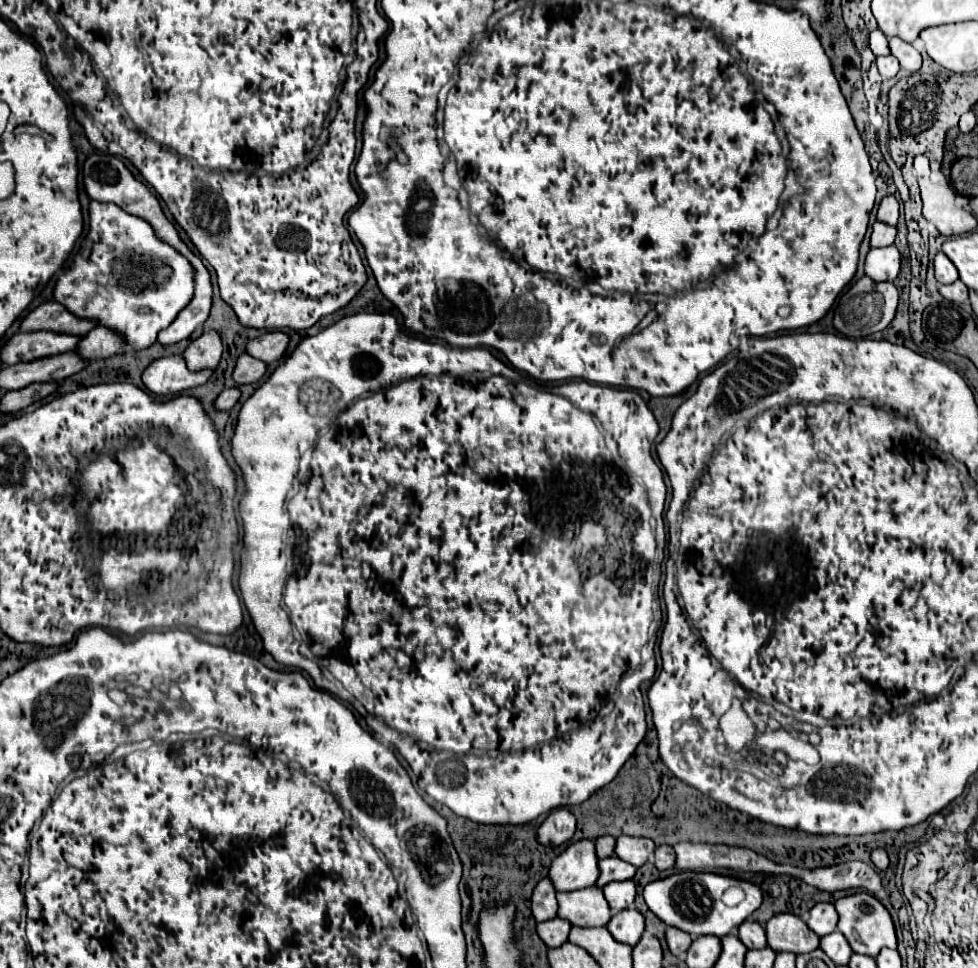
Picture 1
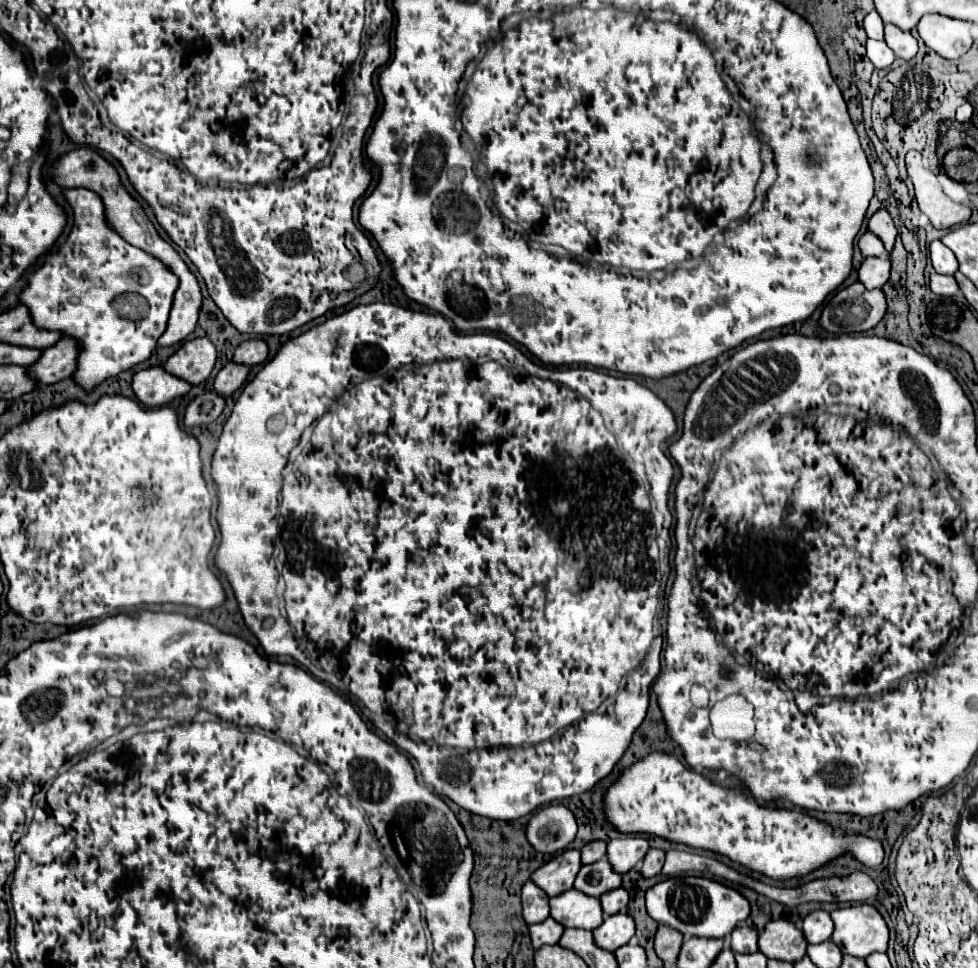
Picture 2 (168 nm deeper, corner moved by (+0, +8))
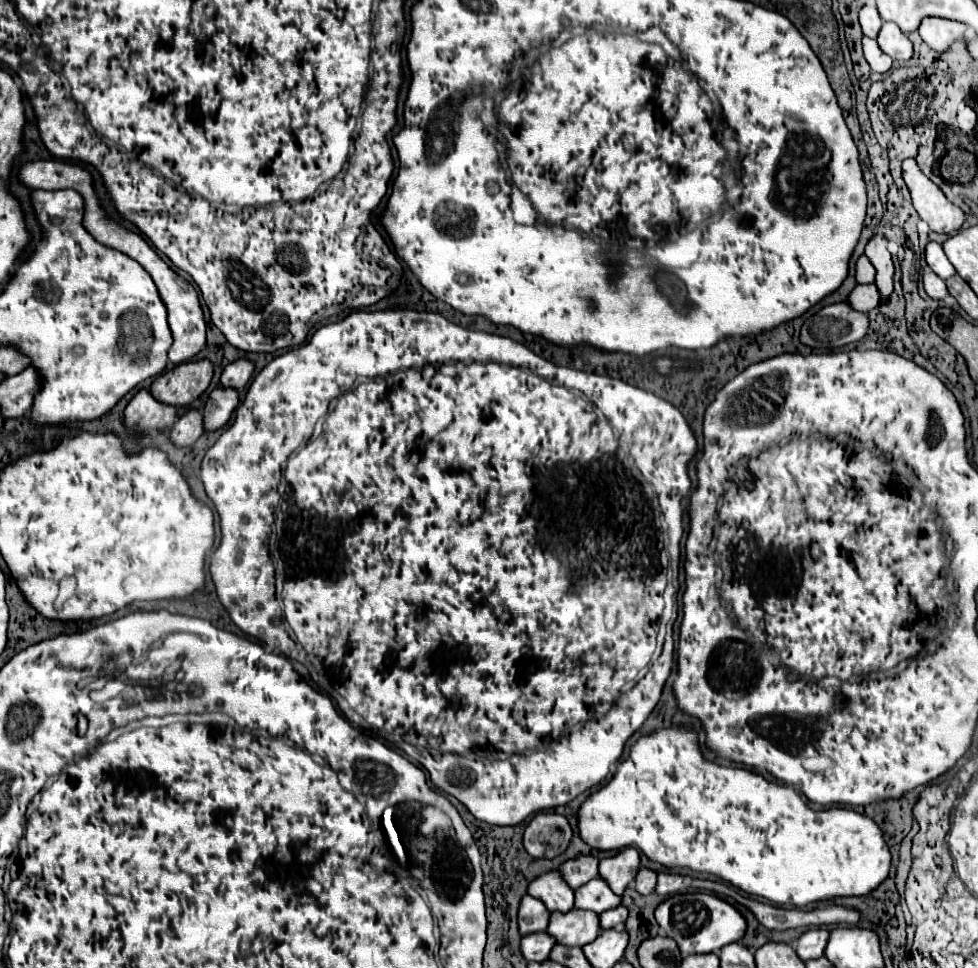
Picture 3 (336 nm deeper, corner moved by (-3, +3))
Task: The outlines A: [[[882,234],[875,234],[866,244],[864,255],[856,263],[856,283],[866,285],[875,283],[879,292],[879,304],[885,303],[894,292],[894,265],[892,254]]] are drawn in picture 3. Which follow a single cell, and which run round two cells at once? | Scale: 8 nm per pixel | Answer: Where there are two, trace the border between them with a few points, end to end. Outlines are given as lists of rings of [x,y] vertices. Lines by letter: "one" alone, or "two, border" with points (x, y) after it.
A: two, border (864, 254), (874, 269), (875, 282)

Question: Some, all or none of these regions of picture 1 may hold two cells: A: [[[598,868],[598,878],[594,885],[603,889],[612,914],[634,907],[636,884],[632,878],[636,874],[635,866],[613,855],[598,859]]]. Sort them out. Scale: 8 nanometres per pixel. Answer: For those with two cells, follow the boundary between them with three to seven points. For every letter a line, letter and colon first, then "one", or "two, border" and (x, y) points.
A: two, border (631, 879), (611, 881), (603, 888)

